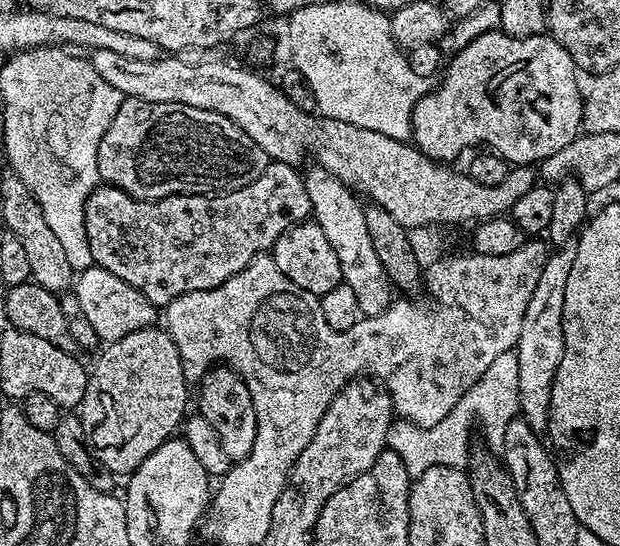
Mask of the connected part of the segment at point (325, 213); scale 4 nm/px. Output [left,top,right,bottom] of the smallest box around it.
[304,167,392,317]

